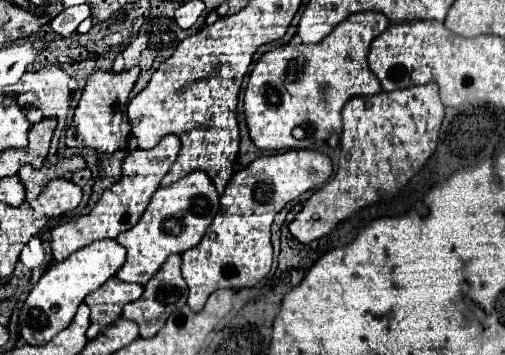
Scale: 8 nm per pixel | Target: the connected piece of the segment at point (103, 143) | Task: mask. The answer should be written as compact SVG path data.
M130 68L122 72L92 72L86 80L82 98L78 102L78 108L74 112L72 124L66 130L66 146L70 148L92 148L96 152L112 154L120 146L120 122L122 122L122 112L128 102L128 96L132 92L134 82L138 80L140 70Z

